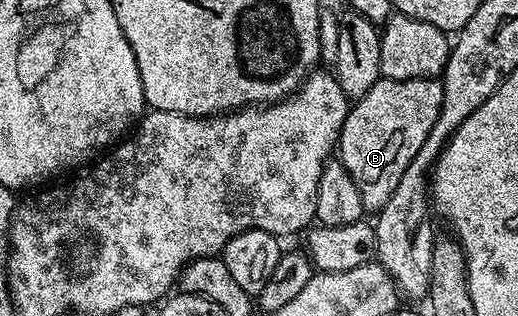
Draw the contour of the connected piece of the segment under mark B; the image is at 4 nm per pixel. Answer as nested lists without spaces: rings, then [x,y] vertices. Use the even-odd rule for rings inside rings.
[[[379,78],[362,98],[351,105],[348,116],[342,125],[336,147],[337,157],[344,164],[348,176],[352,176],[352,184],[360,191],[363,211],[377,212],[388,204],[392,192],[396,192],[396,184],[400,184],[400,176],[412,164],[416,152],[420,152],[420,144],[428,140],[428,132],[432,132],[432,124],[436,124],[436,116],[440,116],[442,103],[442,83],[438,78],[413,78],[412,80],[392,80]]]

